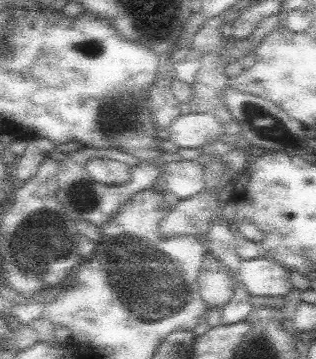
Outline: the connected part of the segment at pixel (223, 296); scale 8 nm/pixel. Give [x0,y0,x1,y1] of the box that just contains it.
[198,254,234,312]

